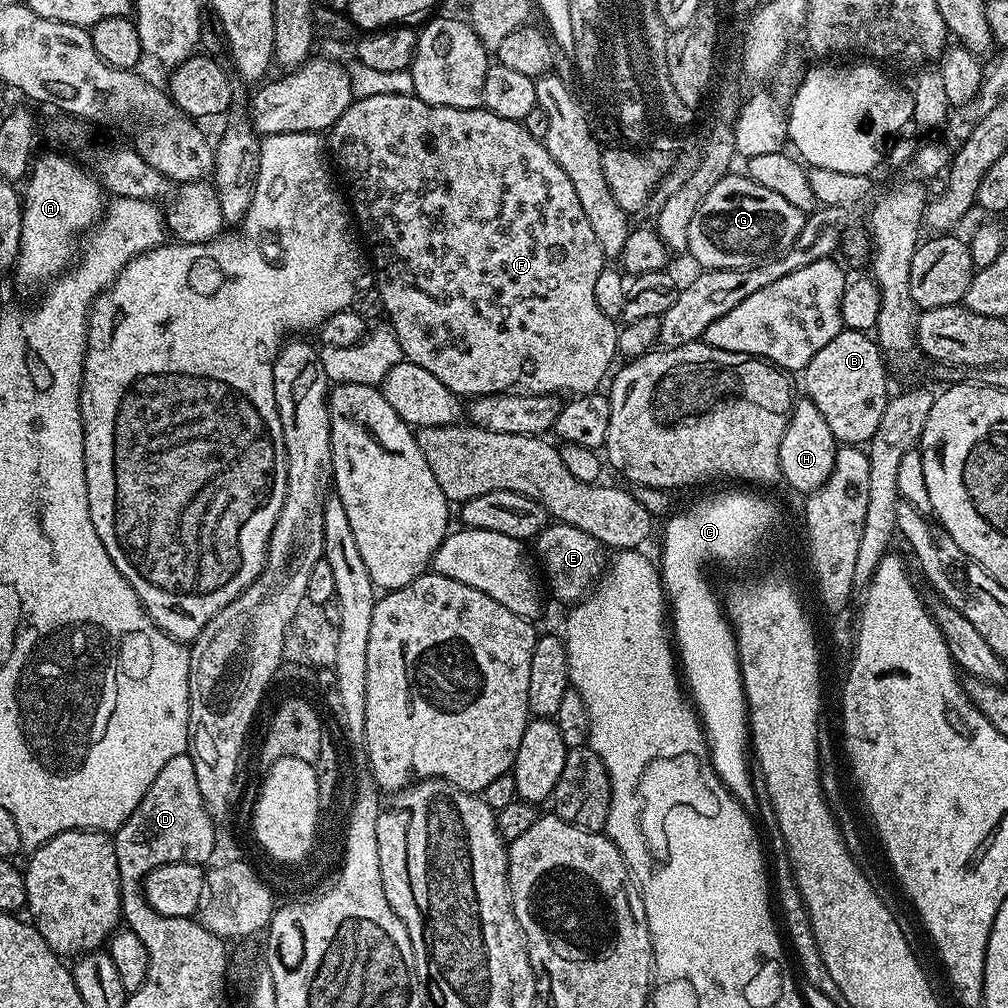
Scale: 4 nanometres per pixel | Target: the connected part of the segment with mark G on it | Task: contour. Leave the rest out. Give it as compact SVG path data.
M729 174L714 182L710 194L702 198L702 206L690 222L689 257L693 256L701 269L753 268L788 251L804 225L805 213L790 206L786 198L758 186L746 174Z

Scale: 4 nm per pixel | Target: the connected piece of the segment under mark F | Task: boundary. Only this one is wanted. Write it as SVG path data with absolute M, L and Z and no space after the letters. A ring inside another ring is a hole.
M374 94L374 98L353 99L352 105L327 133L326 148L342 184L344 179L346 199L370 253L374 284L384 303L387 323L391 324L394 334L398 334L405 360L422 366L422 370L430 370L442 386L461 398L492 396L495 392L568 392L572 396L585 396L601 387L604 375L606 380L613 371L612 359L618 356L617 321L602 314L598 302L594 302L594 286L598 282L598 274L602 274L606 267L606 257L602 254L602 246L598 246L598 238L594 238L594 229L586 219L582 202L578 202L578 194L574 194L574 182L570 182L570 178L566 178L566 170L550 158L550 150L543 140L534 138L521 121L498 118L498 114L483 106L451 108L427 104L414 94Z

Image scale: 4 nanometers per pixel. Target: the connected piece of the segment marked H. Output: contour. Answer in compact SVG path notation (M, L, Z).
M806 398L797 399L792 405L792 415L778 450L783 483L788 483L794 491L804 492L803 494L817 492L834 470L837 447L838 442L834 434L830 434L830 426L826 426L826 418L822 418L818 406Z

